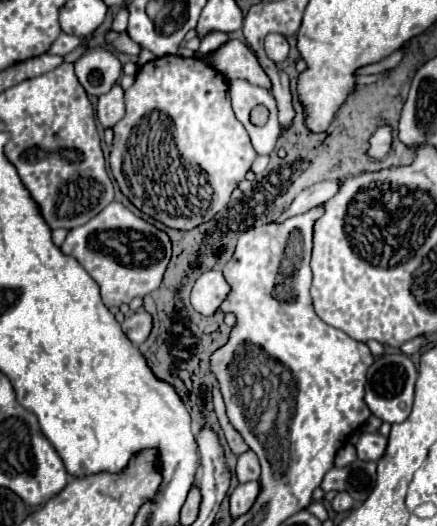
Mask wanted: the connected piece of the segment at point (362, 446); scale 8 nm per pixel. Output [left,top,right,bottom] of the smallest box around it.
[356,432,388,462]

